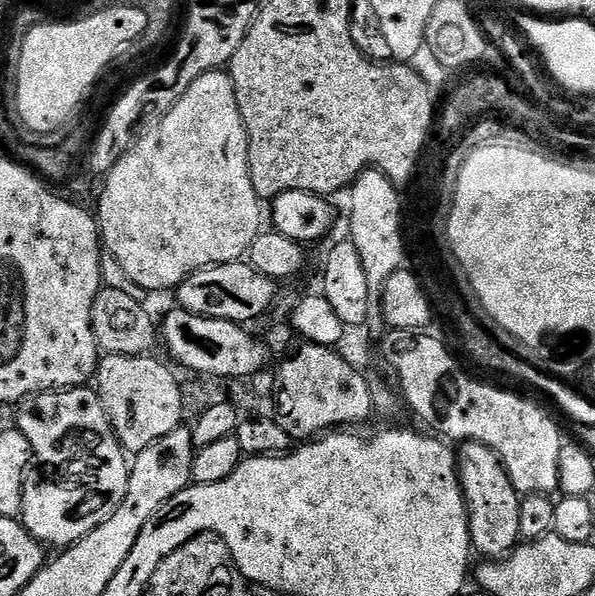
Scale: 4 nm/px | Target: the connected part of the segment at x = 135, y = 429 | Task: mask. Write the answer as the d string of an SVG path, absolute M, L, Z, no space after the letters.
M103 355L98 362L96 391L112 422L112 430L127 453L136 454L152 442L183 427L181 383L160 361L148 356Z

